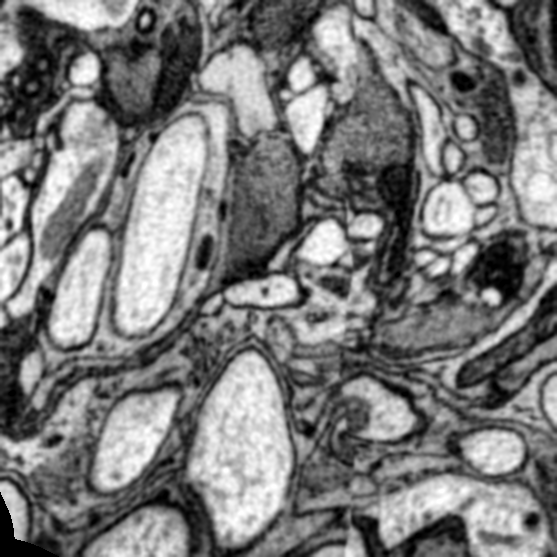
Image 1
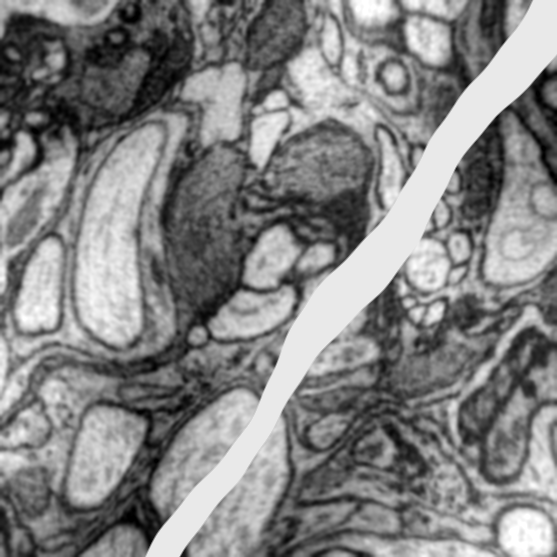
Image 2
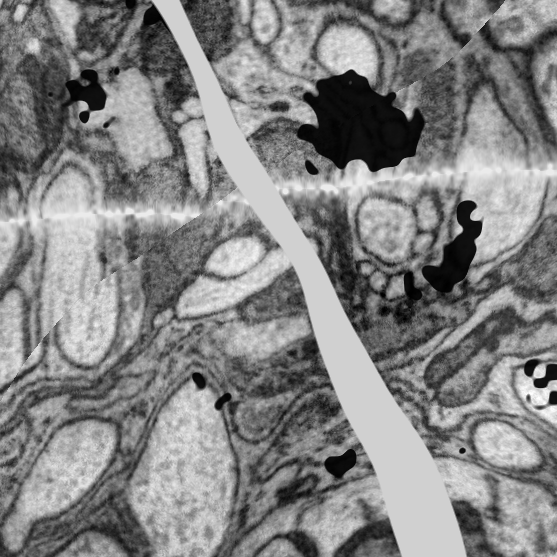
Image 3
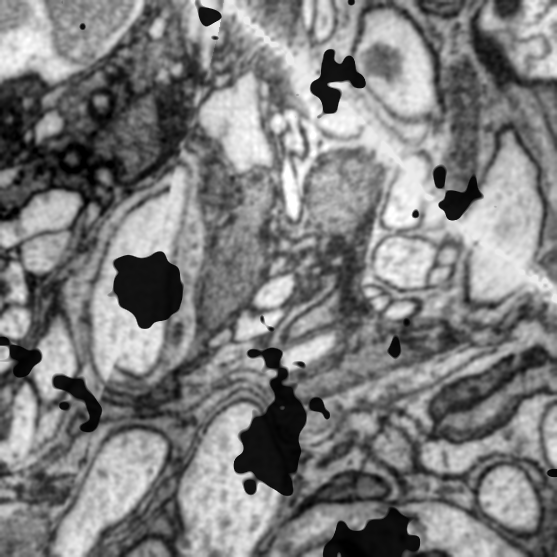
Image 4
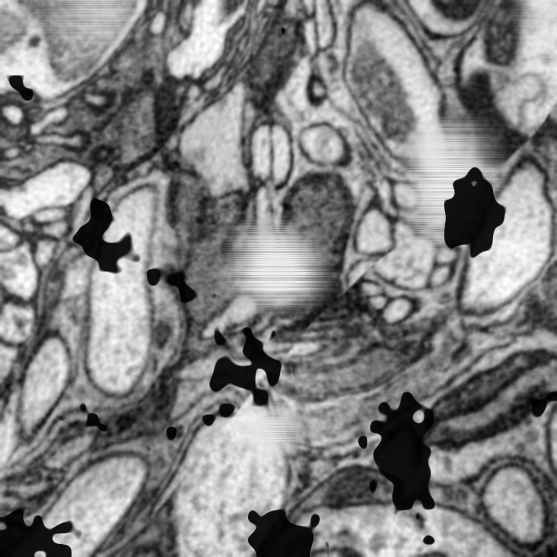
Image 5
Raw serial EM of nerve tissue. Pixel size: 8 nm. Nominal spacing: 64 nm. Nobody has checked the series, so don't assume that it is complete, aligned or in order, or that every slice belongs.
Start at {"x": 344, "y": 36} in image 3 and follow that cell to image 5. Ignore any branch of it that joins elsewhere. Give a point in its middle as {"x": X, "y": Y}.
{"x": 386, "y": 71}

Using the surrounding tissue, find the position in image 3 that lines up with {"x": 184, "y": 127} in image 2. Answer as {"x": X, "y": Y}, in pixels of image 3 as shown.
{"x": 103, "y": 151}

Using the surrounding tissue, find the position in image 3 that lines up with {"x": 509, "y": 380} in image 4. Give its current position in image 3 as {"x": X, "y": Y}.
{"x": 479, "y": 353}

